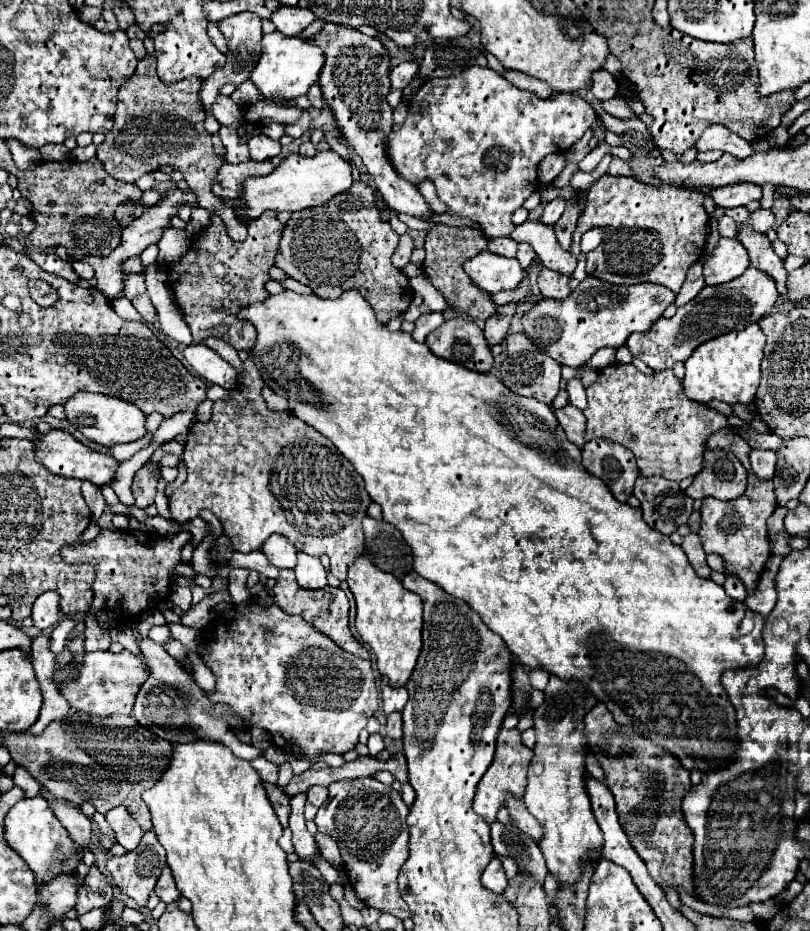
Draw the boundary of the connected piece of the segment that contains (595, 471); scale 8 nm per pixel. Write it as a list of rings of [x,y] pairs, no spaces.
[[[601,438],[591,440],[583,446],[583,466],[591,476],[603,480],[619,502],[627,502],[633,494],[639,470],[633,454],[629,454],[623,446]]]

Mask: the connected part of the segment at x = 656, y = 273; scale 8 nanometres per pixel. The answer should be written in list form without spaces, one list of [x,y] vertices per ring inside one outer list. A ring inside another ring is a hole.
[[[603,174],[589,190],[587,202],[583,208],[583,216],[577,224],[577,230],[573,234],[571,252],[575,256],[581,254],[581,236],[591,228],[601,228],[603,238],[601,244],[587,254],[587,272],[595,278],[601,278],[611,284],[639,284],[639,282],[651,282],[671,288],[673,292],[679,292],[679,288],[685,282],[685,274],[691,264],[695,264],[705,248],[707,240],[707,222],[709,216],[703,210],[703,194],[695,188],[683,188],[683,186],[651,186],[637,182],[633,178],[617,178]]]

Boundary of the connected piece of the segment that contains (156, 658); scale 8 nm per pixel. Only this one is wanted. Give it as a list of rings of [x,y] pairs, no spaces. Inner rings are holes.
[[[137,620],[129,622],[129,628],[137,640],[137,646],[141,650],[141,654],[147,660],[147,666],[151,668],[151,676],[149,680],[141,686],[135,706],[133,706],[133,716],[135,720],[149,728],[151,732],[155,732],[159,738],[175,744],[175,742],[193,742],[199,738],[207,738],[207,740],[215,740],[215,742],[223,742],[237,758],[243,760],[253,760],[257,758],[261,752],[251,746],[251,744],[243,744],[237,740],[237,736],[231,732],[231,728],[223,722],[223,720],[215,720],[209,714],[209,698],[203,694],[203,690],[195,684],[193,678],[189,678],[189,674],[185,674],[185,670],[181,670],[181,666],[177,666],[177,662],[165,652],[165,648],[161,644],[155,644],[151,638],[143,638],[137,630]]]

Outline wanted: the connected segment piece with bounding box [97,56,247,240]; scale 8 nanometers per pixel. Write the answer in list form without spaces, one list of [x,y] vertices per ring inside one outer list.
[[[143,58],[137,64],[135,74],[121,84],[115,124],[105,134],[105,142],[97,146],[97,158],[113,178],[131,184],[145,172],[161,166],[173,166],[185,176],[189,188],[201,198],[201,208],[217,214],[233,240],[245,240],[247,228],[233,218],[233,208],[209,194],[209,186],[213,184],[213,178],[225,160],[213,152],[211,134],[203,128],[205,110],[199,100],[201,82],[201,78],[191,76],[175,84],[165,84],[157,76],[155,58]]]

